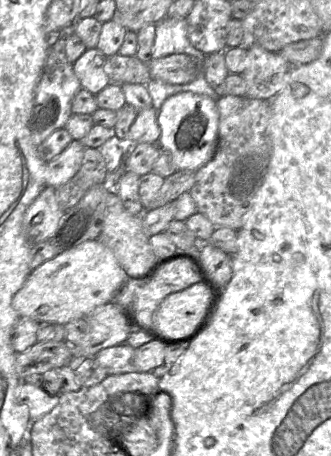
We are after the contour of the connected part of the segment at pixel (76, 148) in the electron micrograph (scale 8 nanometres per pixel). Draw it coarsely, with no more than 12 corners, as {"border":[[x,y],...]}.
{"border":[[72,140],[47,162],[45,184],[58,187],[81,167],[85,148]]}

